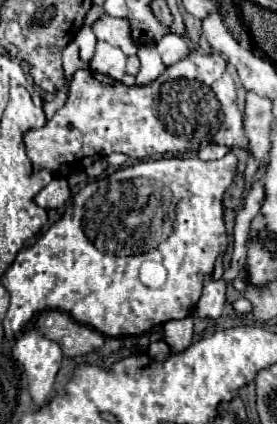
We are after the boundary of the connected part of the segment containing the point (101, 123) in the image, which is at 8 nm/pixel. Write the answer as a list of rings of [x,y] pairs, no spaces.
[[[190,51],[188,57],[166,67],[154,83],[142,87],[128,87],[92,69],[76,71],[66,105],[44,127],[24,133],[24,143],[34,173],[48,169],[54,177],[64,179],[84,171],[110,153],[144,159],[162,153],[198,151],[210,143],[230,149],[238,147],[248,153],[244,197],[258,171],[248,149],[248,139],[244,137],[242,113],[236,105],[236,87],[232,75],[226,71],[226,61],[220,55],[202,55],[198,51]]]

